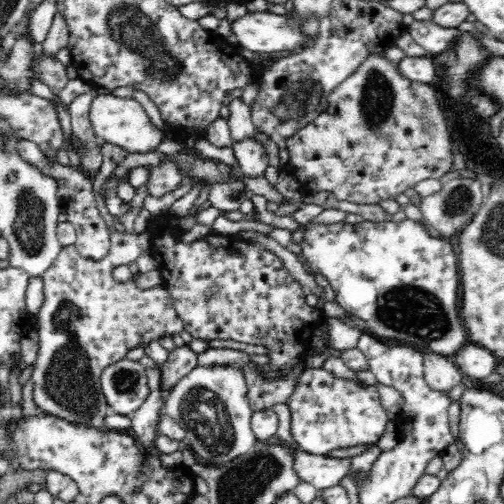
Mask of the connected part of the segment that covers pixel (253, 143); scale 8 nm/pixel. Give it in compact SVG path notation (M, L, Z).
M250 138L243 142L236 142L232 144L232 149L245 176L256 178L256 176L264 175L269 159L266 147L260 139Z

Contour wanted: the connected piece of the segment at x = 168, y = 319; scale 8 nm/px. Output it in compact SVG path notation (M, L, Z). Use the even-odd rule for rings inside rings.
M102 144L103 163L94 177L93 189L96 209L109 227L110 250L100 261L92 261L81 257L75 245L64 247L57 260L42 274L45 297L36 315L39 351L31 375L34 402L44 414L98 429L104 416L111 412L100 387L102 370L124 359L134 346L146 347L152 340L170 337L184 329L182 319L168 301L164 286L140 289L136 281L140 272L127 282L117 282L112 277L116 266L130 264L142 252L151 251L151 236L156 230L149 227L141 234L128 231L122 234L113 227L115 218L109 213L99 191L128 153L117 145Z

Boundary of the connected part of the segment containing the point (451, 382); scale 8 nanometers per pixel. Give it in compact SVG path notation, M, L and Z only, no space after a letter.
M424 351L422 355L425 381L432 390L449 392L461 383L463 373L450 358L432 351Z

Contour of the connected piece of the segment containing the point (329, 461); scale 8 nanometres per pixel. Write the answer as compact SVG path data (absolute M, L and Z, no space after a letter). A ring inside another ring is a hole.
M270 436L266 440L257 440L264 445L278 445L292 455L292 468L299 480L310 482L318 490L340 485L350 468L348 457L338 458L327 455L310 454L305 450L294 450L294 447L279 436Z

